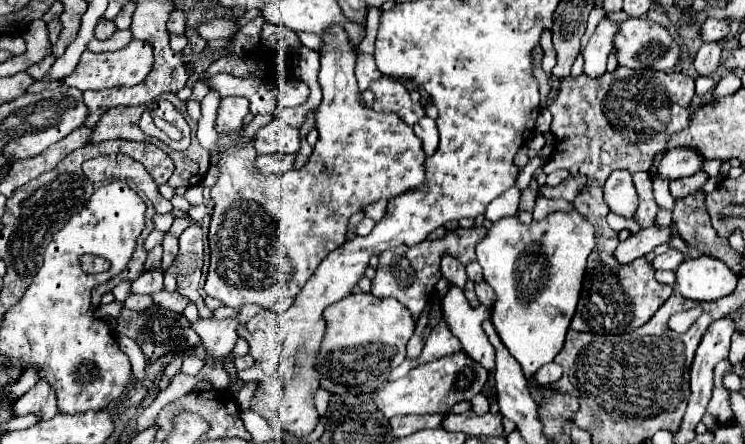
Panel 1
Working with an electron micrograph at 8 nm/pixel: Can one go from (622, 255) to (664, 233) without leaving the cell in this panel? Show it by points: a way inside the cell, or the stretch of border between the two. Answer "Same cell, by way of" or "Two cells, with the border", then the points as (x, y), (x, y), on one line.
Same cell, by way of (643, 248)

